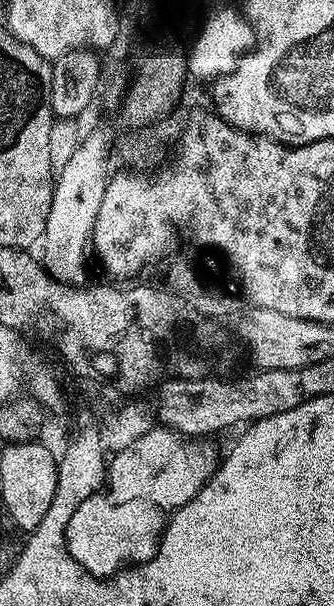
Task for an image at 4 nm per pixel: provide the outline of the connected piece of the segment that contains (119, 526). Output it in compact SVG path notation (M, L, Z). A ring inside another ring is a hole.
M111 489L110 496L102 491L90 495L76 508L66 527L66 548L70 556L98 579L109 579L127 567L130 564L130 554L134 554L134 548L138 548L138 540L128 540L138 532L136 520L132 518L138 508L122 504L122 500L130 500L130 496L118 496L118 492Z

